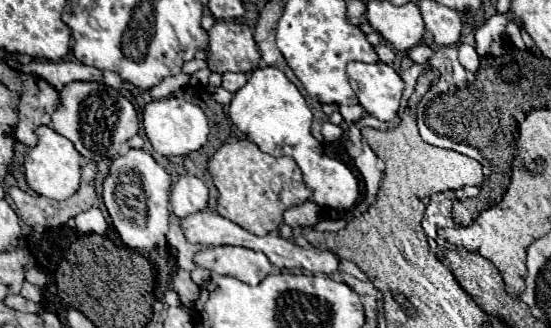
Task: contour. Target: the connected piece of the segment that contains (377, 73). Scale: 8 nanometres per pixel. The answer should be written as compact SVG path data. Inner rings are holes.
M349 62L347 76L359 98L359 104L371 116L383 122L391 122L397 116L403 94L403 80L391 66L385 62Z

